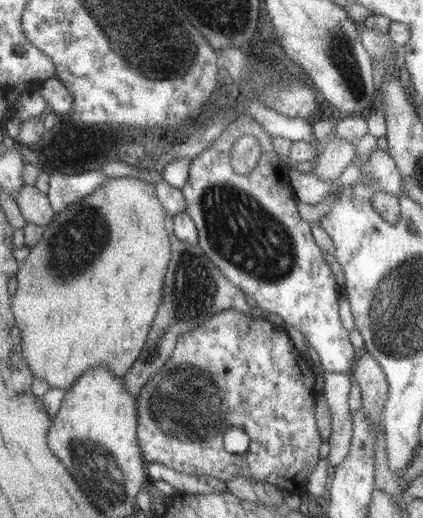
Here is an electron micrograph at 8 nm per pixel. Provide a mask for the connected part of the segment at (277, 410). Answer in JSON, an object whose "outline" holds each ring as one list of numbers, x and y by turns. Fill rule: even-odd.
{"outline":[[225,310,212,315,206,319,199,327,184,333,176,343,173,359,168,359,163,367,149,380,141,389,138,395,138,413,140,415,140,427,137,431,139,436,141,451,144,452,145,461,148,463,162,463,175,471,188,473,189,475,208,475,220,481,227,481,229,477,247,477,249,479,263,481,278,487,283,491,301,494,306,489,309,475,313,473,318,464,319,446,324,442,318,431,316,424,316,394,314,391,316,374,313,367,307,364,307,360,302,353,295,348,289,334,285,329,269,322,265,318,254,318,237,310],[232,427,241,427,249,438,249,451,241,455,233,455,223,447,223,433]]}

